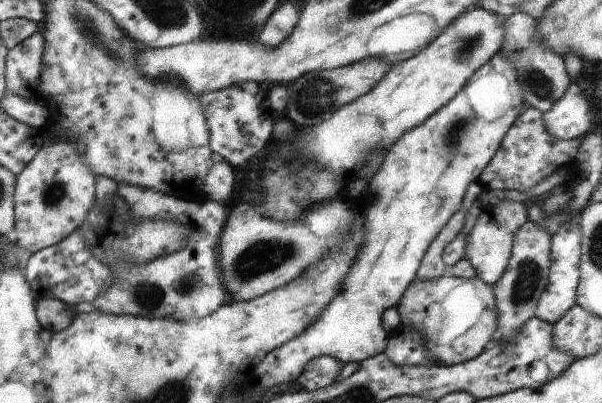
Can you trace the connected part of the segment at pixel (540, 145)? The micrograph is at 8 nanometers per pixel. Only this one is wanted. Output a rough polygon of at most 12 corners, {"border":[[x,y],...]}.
{"border":[[531,107],[480,174],[487,190],[525,193],[573,163],[581,139],[546,133]]}

